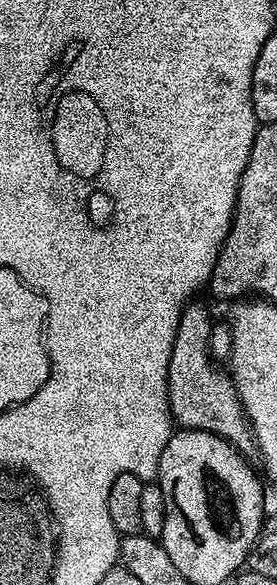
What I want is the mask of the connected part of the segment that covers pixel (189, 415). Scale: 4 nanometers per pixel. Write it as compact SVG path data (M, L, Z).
M191 301L178 318L176 341L172 341L172 357L168 361L168 405L170 418L179 428L188 431L207 431L226 439L243 453L255 450L254 432L246 420L246 410L238 396L233 378L210 356L208 337L212 318L206 307Z

